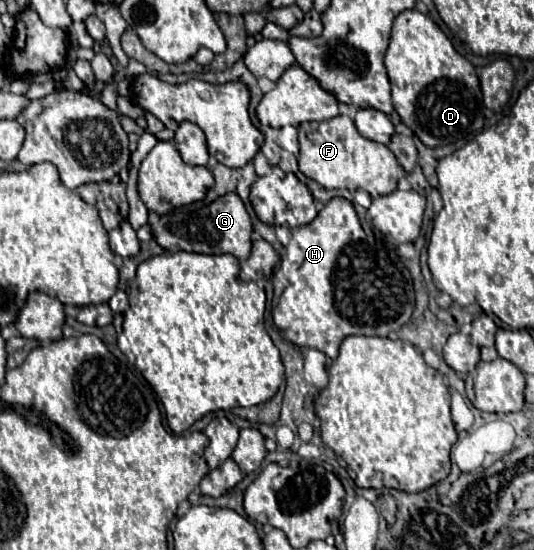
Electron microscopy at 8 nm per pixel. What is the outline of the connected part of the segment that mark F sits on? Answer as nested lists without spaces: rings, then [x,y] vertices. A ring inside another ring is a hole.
[[[337,115],[333,119],[327,119],[327,121],[321,121],[321,123],[301,123],[299,125],[299,170],[308,181],[304,183],[307,185],[309,181],[315,181],[317,185],[325,187],[327,189],[327,195],[331,197],[343,197],[348,201],[351,201],[356,209],[358,217],[360,219],[363,229],[367,234],[367,242],[372,244],[375,242],[374,234],[368,223],[367,209],[359,204],[359,190],[364,190],[371,195],[371,197],[381,197],[381,195],[389,195],[397,189],[397,181],[401,177],[405,176],[403,167],[397,163],[395,155],[381,143],[371,143],[369,139],[363,139],[363,135],[359,135],[353,119],[345,117],[345,115]]]

